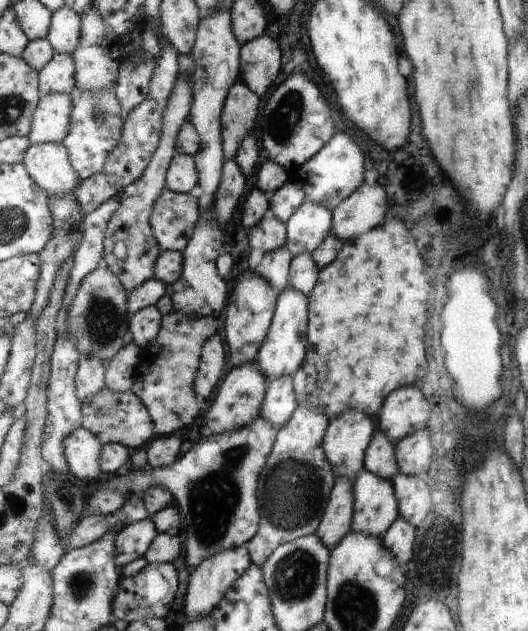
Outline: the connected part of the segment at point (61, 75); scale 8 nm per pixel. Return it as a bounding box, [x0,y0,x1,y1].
[41,53,77,95]

